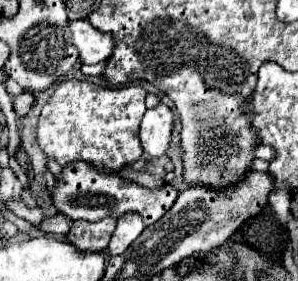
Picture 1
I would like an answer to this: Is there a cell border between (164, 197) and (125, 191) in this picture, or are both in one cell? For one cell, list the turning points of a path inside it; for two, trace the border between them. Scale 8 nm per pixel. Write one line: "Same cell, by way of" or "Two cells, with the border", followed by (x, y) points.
Same cell, by way of (145, 196)

